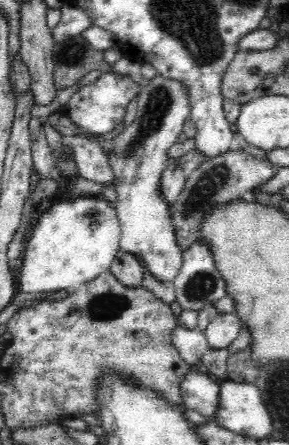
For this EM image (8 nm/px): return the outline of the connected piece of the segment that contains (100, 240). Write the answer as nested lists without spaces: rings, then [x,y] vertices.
[[[100,195],[75,196],[57,200],[38,218],[33,227],[30,240],[22,248],[22,268],[20,268],[20,292],[54,293],[61,289],[74,292],[83,283],[98,277],[102,272],[108,272],[119,250],[121,227],[115,206]]]

